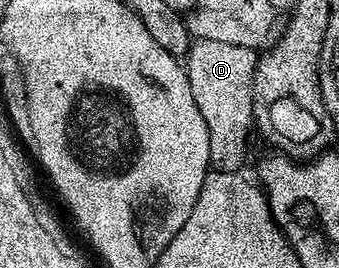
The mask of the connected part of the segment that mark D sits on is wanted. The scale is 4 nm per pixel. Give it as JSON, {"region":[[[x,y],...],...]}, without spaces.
{"region":[[[195,39],[186,57],[186,74],[189,76],[189,87],[192,88],[193,99],[204,122],[208,126],[210,167],[220,172],[240,172],[246,160],[248,136],[254,128],[254,101],[251,89],[254,86],[255,68],[258,66],[257,51],[242,48],[239,45],[228,45],[218,40]]]}

